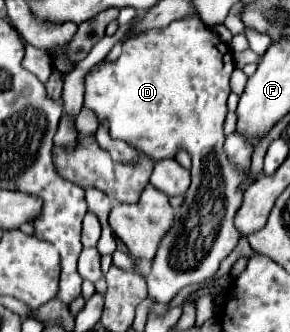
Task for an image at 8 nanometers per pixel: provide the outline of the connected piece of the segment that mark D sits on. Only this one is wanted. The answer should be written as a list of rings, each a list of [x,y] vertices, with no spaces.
[[[199,16],[187,20],[175,20],[167,28],[147,30],[125,40],[123,54],[115,60],[101,60],[85,74],[85,102],[83,106],[93,110],[99,124],[109,122],[109,134],[117,140],[125,140],[135,150],[143,152],[151,160],[161,160],[165,154],[175,154],[185,148],[191,158],[191,186],[185,192],[183,204],[175,210],[173,224],[169,232],[159,242],[157,254],[151,260],[151,270],[147,276],[147,298],[153,300],[149,314],[165,316],[169,312],[169,302],[191,284],[203,284],[213,278],[219,264],[237,246],[241,232],[235,228],[235,214],[239,204],[243,204],[243,184],[249,180],[251,172],[239,172],[227,154],[223,152],[223,122],[227,116],[227,96],[229,78],[235,70],[235,60],[231,48],[211,32]]]

